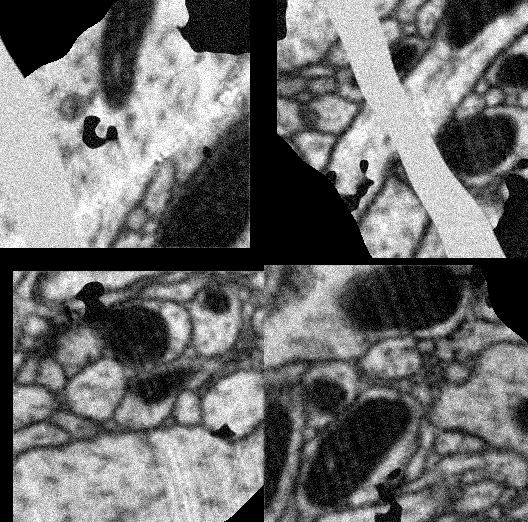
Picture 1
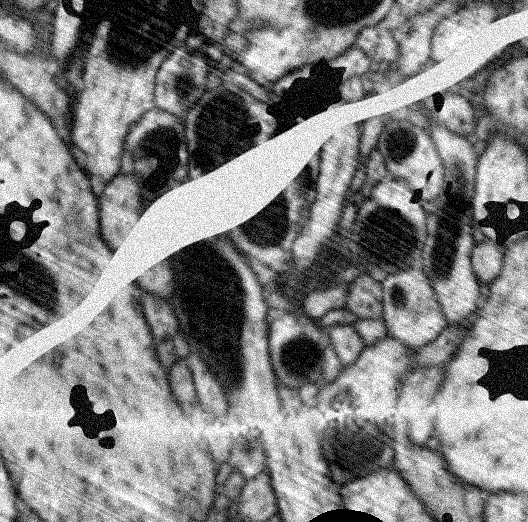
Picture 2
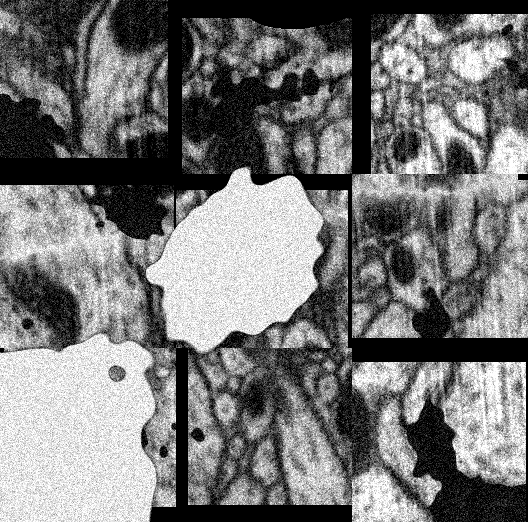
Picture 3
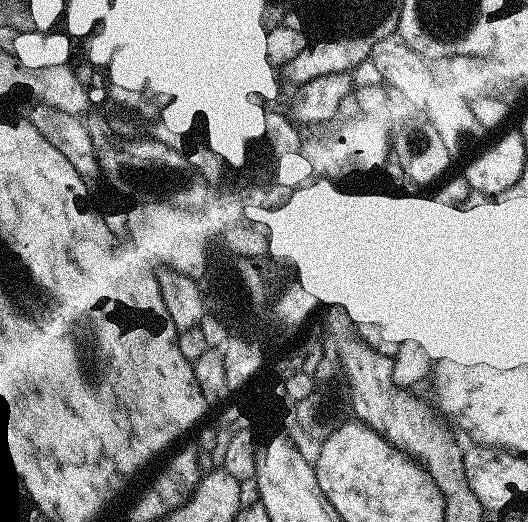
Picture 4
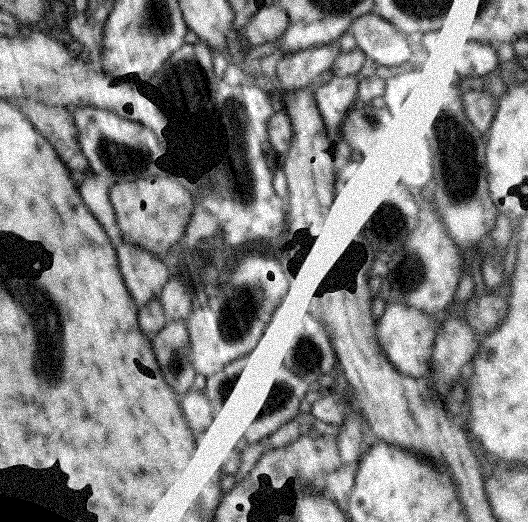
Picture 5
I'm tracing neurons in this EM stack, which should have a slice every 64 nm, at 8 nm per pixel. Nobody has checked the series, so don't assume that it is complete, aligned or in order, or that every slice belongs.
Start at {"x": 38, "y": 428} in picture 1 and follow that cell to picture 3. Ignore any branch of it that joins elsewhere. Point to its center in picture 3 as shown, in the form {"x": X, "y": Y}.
{"x": 434, "y": 373}

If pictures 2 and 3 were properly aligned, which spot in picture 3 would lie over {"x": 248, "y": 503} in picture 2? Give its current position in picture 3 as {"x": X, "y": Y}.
{"x": 252, "y": 472}

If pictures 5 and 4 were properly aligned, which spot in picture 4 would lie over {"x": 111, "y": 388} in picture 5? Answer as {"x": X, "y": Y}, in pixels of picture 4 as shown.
{"x": 154, "y": 410}

